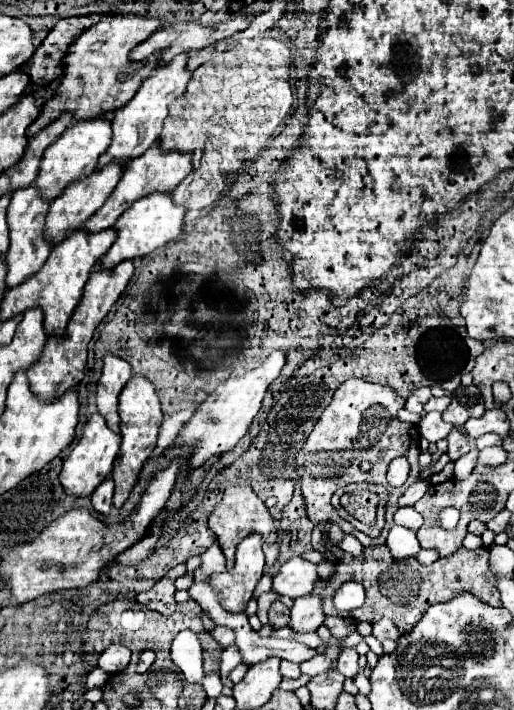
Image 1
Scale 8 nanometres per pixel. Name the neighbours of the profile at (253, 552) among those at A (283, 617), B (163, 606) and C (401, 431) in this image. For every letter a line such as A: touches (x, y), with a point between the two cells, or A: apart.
A: apart
B: apart
C: apart

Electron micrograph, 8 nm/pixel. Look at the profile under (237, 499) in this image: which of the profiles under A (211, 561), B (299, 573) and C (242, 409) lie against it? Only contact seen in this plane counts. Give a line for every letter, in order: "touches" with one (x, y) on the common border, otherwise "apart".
A: touches (222, 552)
B: apart
C: apart

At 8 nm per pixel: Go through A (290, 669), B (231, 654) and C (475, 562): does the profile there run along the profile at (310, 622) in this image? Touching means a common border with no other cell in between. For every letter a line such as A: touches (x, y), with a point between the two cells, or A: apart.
A: apart
B: apart
C: touches (322, 601)

